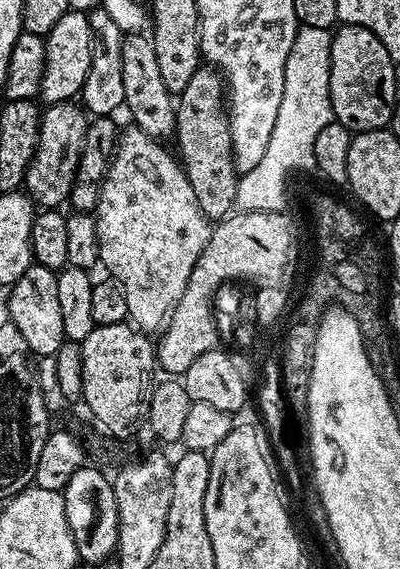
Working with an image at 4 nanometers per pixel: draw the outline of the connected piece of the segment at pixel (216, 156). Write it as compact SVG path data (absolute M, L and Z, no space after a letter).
M199 68L195 76L191 76L187 88L183 88L183 92L176 95L175 109L176 157L191 184L191 192L195 192L195 200L199 200L201 211L210 220L220 220L237 205L239 177L237 165L233 163L233 141L229 131L227 94L223 89L222 75L213 68Z

